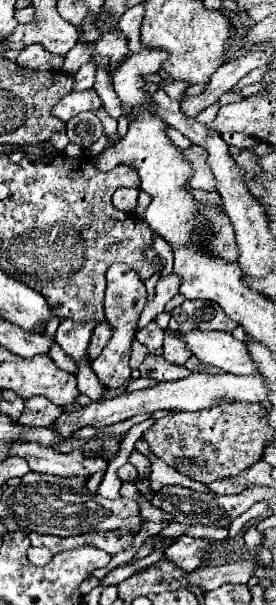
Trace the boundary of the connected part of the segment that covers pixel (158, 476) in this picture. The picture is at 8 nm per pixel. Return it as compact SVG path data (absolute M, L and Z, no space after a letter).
M144 439L136 441L136 447L138 447L140 453L144 453L150 459L152 472L149 477L149 482L150 488L154 492L158 492L166 485L180 485L195 491L205 491L205 493L210 491L204 483L196 482L190 477L169 467L164 461L153 455L150 447L148 447L148 443Z

